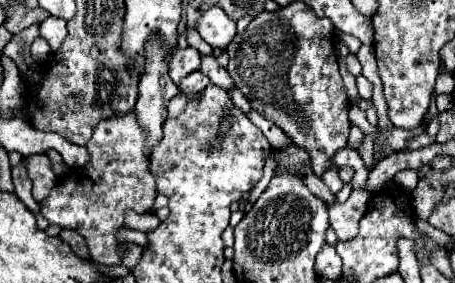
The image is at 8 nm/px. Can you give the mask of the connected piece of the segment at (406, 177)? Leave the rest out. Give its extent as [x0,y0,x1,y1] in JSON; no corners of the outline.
[395,170,419,190]

